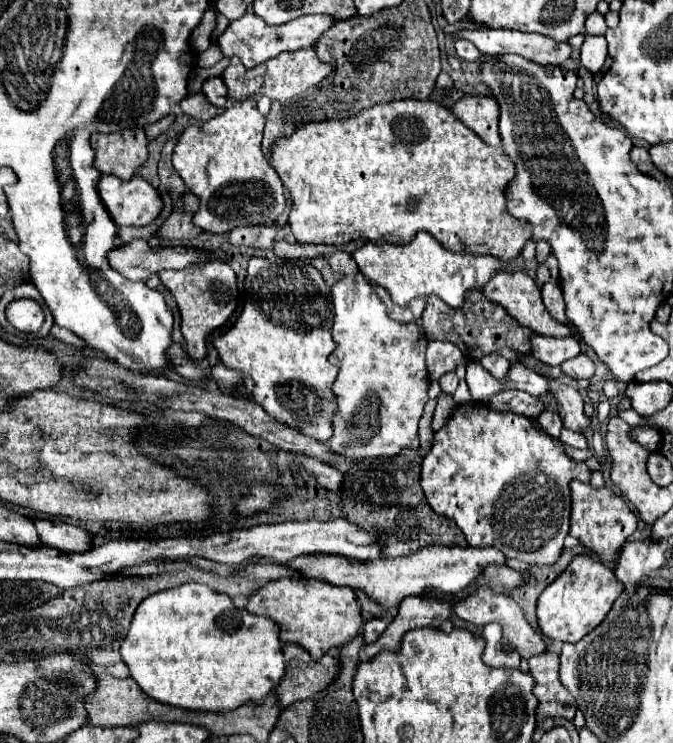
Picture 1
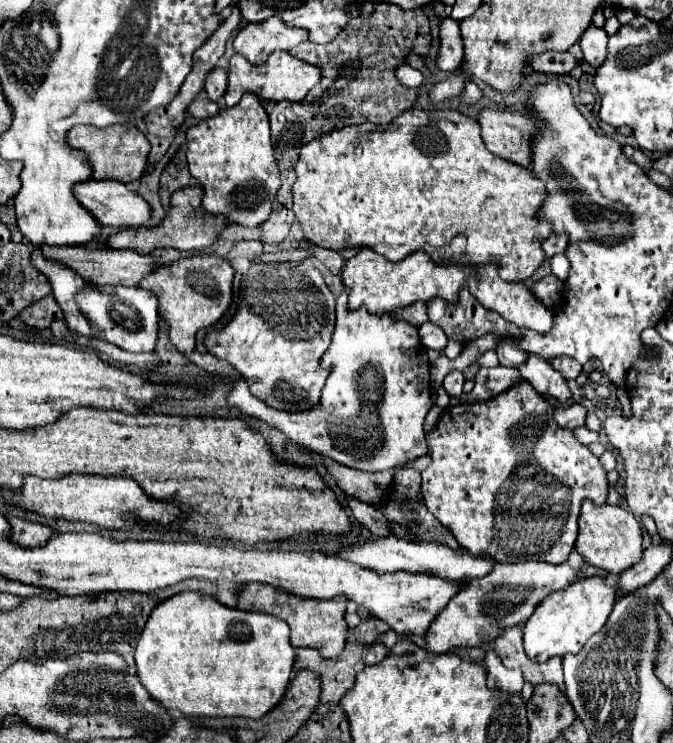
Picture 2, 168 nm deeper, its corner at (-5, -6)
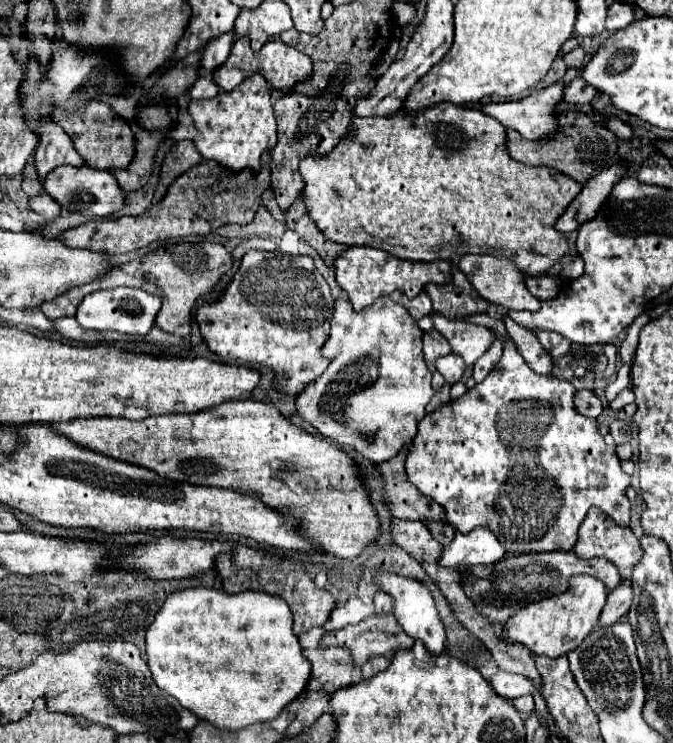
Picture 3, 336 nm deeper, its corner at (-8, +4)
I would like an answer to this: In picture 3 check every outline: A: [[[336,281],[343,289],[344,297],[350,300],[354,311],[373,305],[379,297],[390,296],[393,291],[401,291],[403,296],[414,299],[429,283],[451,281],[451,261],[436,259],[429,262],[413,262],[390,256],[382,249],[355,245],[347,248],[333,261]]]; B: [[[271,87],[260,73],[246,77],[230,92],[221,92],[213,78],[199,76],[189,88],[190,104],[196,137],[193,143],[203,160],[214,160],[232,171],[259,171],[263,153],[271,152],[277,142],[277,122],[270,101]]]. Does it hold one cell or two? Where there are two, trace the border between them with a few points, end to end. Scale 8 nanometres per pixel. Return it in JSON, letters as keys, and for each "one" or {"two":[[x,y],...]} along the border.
{"A":"one","B":{"two":[[221,92],[210,98],[191,99]]}}

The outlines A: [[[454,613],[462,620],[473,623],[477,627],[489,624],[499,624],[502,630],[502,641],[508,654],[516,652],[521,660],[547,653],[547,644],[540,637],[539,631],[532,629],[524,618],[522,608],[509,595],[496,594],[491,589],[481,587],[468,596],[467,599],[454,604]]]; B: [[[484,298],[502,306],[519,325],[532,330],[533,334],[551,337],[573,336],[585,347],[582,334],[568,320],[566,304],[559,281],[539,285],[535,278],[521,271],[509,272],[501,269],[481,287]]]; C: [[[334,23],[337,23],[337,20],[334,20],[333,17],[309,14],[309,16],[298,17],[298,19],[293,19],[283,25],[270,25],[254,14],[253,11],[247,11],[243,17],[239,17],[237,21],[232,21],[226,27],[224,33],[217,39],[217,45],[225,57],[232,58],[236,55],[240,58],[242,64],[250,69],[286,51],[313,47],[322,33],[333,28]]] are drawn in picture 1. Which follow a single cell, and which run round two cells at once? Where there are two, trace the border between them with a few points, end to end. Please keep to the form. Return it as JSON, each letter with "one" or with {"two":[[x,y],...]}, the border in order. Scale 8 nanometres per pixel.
{"A":"one","B":{"two":[[540,285],[543,305],[547,312],[553,318],[565,324],[570,330],[571,335]]},"C":"one"}

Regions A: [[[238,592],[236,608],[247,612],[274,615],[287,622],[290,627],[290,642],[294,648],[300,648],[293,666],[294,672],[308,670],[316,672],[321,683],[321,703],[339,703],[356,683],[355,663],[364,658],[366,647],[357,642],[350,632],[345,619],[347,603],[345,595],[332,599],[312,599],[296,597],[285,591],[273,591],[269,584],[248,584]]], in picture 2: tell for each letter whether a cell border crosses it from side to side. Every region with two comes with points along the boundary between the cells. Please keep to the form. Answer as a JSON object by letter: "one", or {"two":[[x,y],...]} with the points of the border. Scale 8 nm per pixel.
{"A":{"two":[[351,635],[346,640],[342,650],[333,658],[326,658],[315,648],[300,648]]}}

